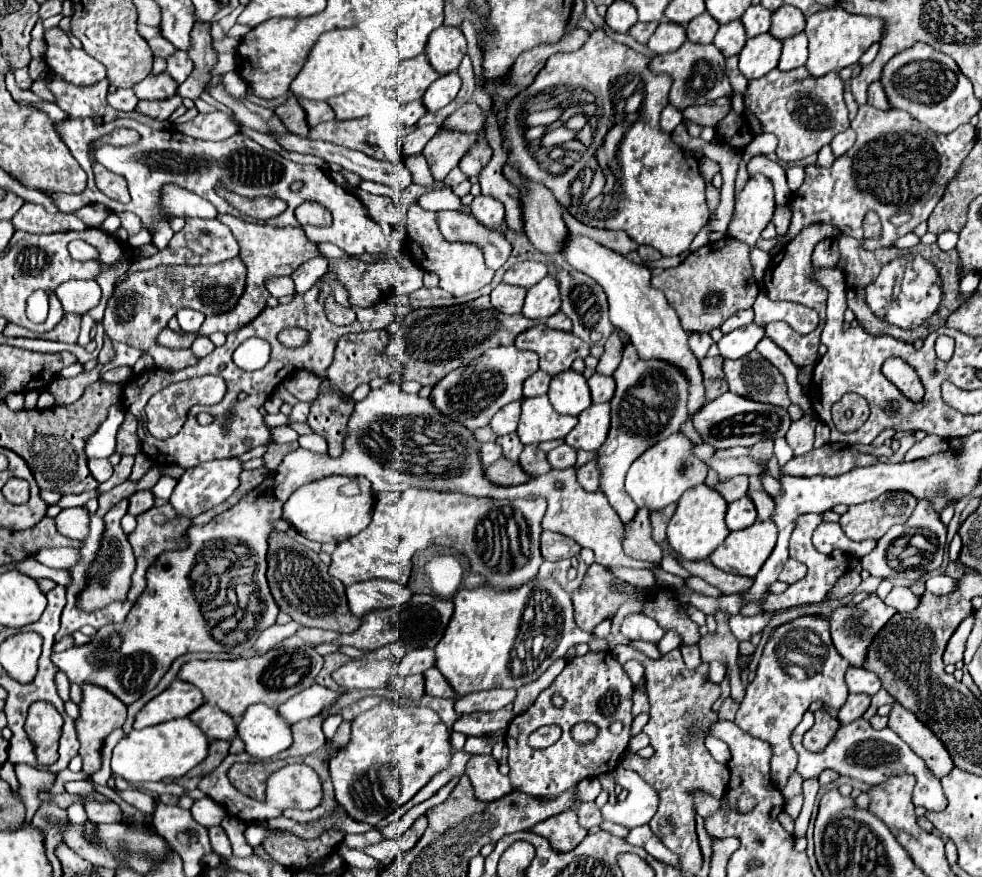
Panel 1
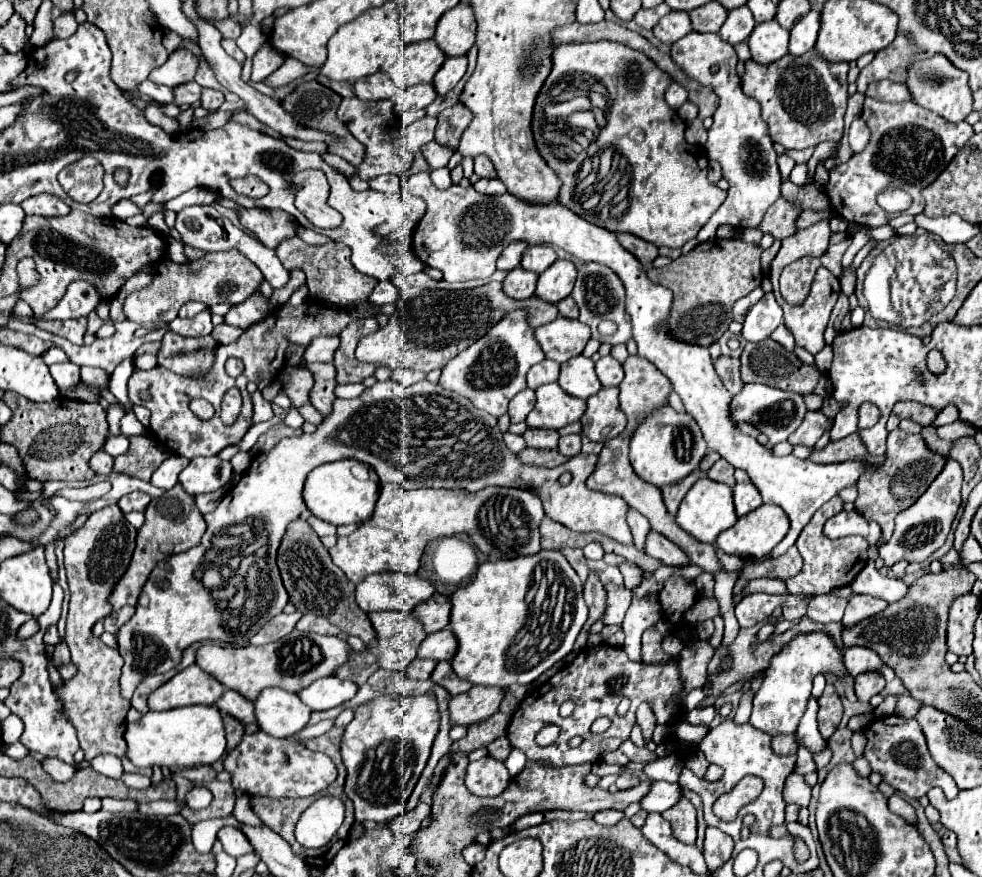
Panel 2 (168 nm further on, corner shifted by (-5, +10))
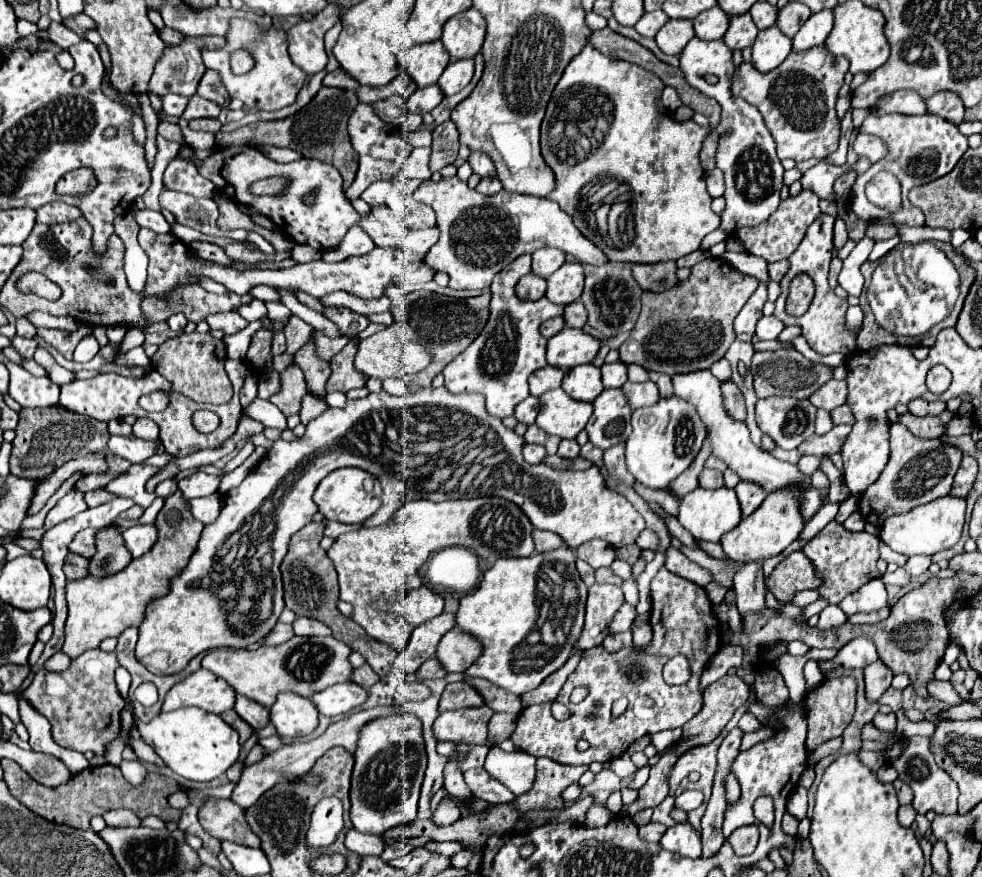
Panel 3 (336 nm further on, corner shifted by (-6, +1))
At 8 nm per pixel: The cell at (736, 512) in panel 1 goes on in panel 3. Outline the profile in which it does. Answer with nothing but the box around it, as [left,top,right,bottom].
[734,481,766,517]

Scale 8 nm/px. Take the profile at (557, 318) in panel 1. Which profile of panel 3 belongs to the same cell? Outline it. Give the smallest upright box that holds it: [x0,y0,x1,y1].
[564,301,586,329]

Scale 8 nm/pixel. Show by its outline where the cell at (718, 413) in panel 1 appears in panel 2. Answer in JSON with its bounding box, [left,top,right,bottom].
[729,384,807,446]

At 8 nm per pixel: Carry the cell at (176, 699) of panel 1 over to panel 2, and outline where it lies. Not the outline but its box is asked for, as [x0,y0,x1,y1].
[147,664,225,712]

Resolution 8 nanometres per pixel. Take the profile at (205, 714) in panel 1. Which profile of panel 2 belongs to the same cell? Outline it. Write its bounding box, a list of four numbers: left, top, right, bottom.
[217,690,255,726]

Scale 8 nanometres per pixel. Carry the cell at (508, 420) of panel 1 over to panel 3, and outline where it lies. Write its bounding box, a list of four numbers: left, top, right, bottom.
[514,395,540,425]

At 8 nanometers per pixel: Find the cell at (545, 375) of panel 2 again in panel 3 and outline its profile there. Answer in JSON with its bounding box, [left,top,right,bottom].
[528,365,564,397]

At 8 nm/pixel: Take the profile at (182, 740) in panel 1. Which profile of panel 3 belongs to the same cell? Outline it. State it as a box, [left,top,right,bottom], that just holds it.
[138,707,242,781]

